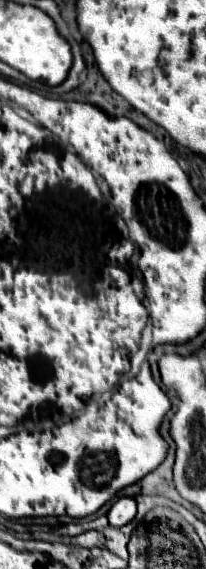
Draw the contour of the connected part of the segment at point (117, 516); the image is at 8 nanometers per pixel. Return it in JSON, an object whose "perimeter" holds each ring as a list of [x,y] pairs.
{"perimeter":[[[118,498],[106,516],[108,516],[110,526],[114,526],[114,528],[120,528],[120,526],[132,522],[132,518],[136,516],[134,498]]]}

